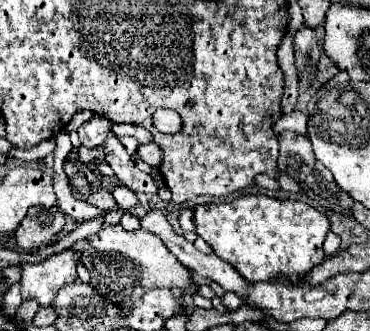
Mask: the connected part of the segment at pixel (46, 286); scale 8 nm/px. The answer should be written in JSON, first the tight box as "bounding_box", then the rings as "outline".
{"bounding_box":[20,251,80,307],"outline":[[[62,251],[42,263],[24,263],[20,277],[22,301],[36,301],[40,307],[48,307],[54,295],[66,283],[76,279],[76,265],[80,263],[78,251]]]}

